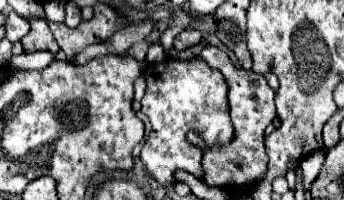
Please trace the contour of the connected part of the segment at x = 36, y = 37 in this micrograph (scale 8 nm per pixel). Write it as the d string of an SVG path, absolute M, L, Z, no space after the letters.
M30 17L30 33L26 37L22 37L22 45L26 53L34 53L34 51L52 51L56 53L56 39L48 27L48 23L44 19L38 17Z

